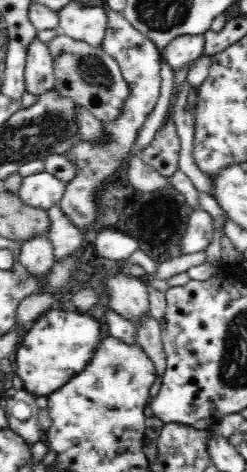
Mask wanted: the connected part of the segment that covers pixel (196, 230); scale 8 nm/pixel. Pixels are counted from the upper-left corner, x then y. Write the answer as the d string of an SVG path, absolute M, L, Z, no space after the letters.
M201 208L192 212L188 230L182 238L183 254L204 251L212 243L212 238L214 238L212 219L212 216Z

